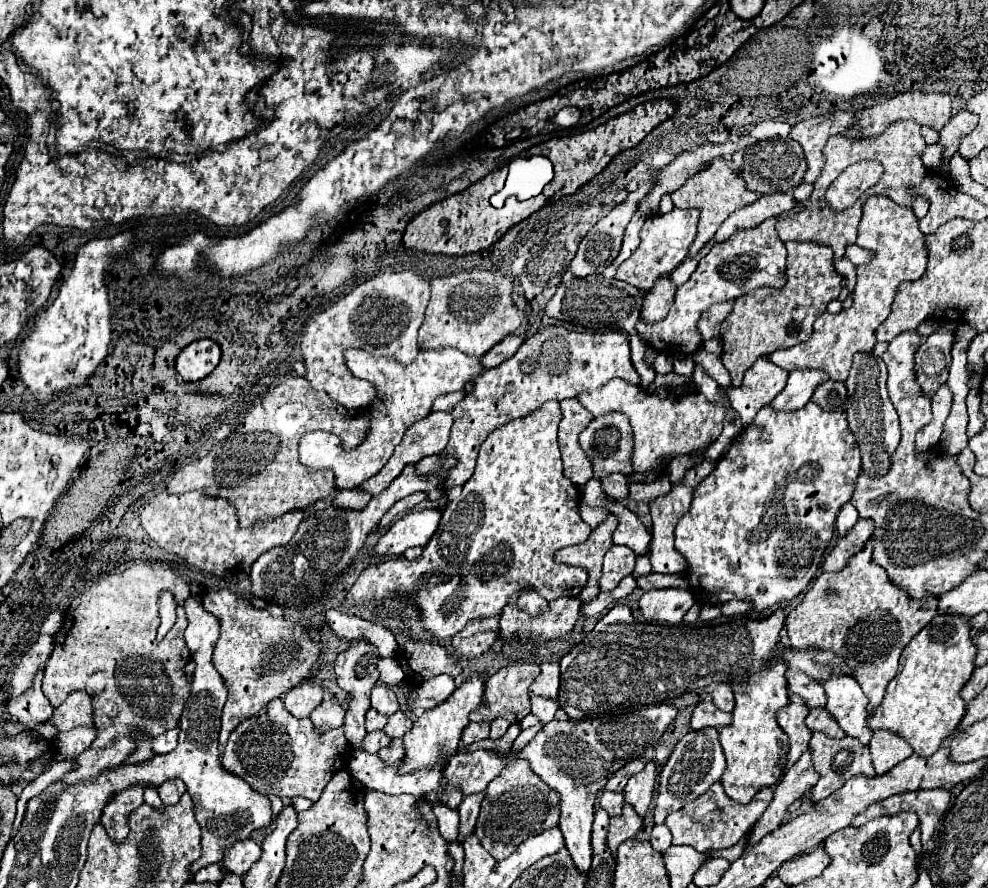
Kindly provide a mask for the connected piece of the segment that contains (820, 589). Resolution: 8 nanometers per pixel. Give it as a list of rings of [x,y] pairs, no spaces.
[[[869,537],[863,549],[855,553],[841,571],[821,573],[801,597],[795,619],[793,615],[787,619],[793,649],[823,649],[843,659],[869,699],[869,715],[881,703],[885,687],[895,677],[901,651],[933,619],[939,607],[937,597],[913,599],[905,589],[891,585],[887,571],[873,563],[873,545],[875,537]]]

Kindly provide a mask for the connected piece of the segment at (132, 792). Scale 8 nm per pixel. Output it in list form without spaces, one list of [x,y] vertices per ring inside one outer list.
[[[131,785],[129,789],[115,793],[111,801],[107,801],[101,815],[101,825],[115,841],[123,841],[123,837],[127,835],[127,813],[143,803],[143,787],[145,785]]]

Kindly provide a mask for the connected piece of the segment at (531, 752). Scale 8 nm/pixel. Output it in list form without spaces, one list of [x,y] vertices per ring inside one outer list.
[[[651,705],[641,709],[641,721],[627,715],[583,721],[553,719],[533,737],[527,749],[523,749],[521,759],[527,759],[531,769],[561,795],[559,829],[563,831],[565,847],[569,849],[579,871],[589,871],[591,867],[591,827],[595,817],[595,797],[597,791],[603,789],[603,781],[607,781],[607,777],[611,777],[629,761],[655,749],[675,717],[675,705]]]

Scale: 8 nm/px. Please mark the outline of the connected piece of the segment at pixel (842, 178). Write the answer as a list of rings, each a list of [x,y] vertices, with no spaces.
[[[857,161],[849,165],[827,189],[825,201],[831,211],[849,209],[863,191],[873,187],[883,175],[883,165],[879,161]]]

